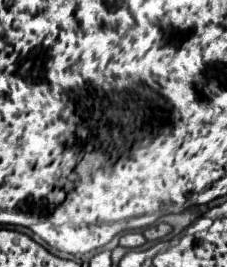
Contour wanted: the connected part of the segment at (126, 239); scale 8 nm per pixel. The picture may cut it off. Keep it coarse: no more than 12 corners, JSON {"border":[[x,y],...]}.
{"border":[[140,231],[124,233],[120,247],[138,249],[146,243]]}

